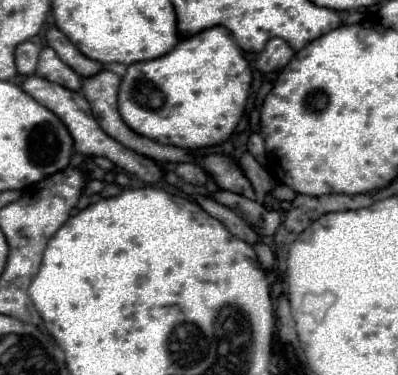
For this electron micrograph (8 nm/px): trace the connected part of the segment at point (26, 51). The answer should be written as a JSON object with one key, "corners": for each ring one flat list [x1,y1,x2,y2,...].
{"corners":[[22,42,16,48,16,70,20,76,32,76,36,70,40,48,34,42]]}

